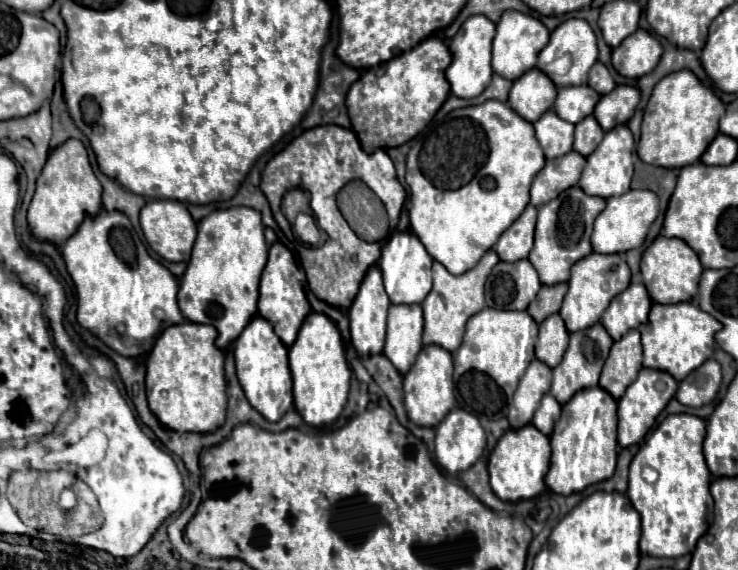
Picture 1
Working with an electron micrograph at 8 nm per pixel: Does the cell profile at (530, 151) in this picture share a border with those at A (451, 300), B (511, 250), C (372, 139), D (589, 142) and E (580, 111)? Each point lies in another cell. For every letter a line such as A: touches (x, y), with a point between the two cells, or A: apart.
A: touches (464, 271)
B: touches (512, 223)
C: touches (425, 126)
D: apart
E: apart

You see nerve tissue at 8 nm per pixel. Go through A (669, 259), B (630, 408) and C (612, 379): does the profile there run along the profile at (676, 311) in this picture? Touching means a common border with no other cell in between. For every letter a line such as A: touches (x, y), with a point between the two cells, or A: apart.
A: touches (674, 303)
B: touches (662, 371)
C: touches (641, 346)

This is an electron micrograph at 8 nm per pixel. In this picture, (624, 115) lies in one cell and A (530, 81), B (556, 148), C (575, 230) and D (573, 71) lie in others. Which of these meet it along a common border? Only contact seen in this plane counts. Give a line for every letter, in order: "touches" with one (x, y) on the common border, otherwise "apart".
A: apart
B: apart
C: apart
D: apart

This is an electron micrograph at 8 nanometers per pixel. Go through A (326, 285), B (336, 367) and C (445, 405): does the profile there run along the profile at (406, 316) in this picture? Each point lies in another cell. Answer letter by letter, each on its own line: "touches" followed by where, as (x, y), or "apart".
A: apart
B: apart
C: touches (413, 362)

